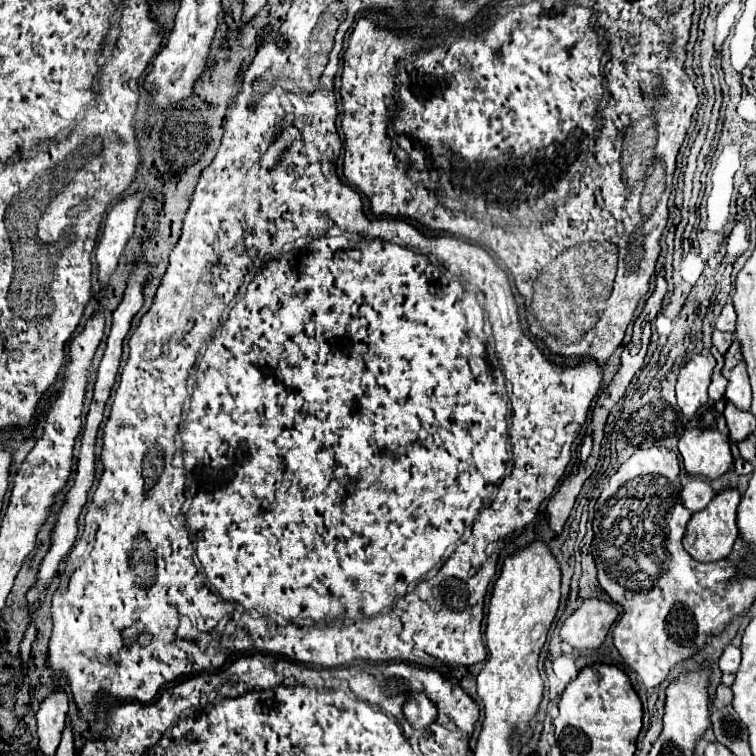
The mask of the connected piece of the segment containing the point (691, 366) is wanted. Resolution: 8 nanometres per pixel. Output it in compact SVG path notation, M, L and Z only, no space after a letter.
M698 354L680 368L676 382L676 400L684 416L692 418L696 410L708 402L708 386L714 364L716 360L712 354Z

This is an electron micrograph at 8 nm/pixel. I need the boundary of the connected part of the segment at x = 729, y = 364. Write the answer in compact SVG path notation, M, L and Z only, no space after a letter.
M732 342L732 346L728 348L728 352L724 354L724 374L728 374L734 366L736 366L736 362L742 358L742 354L740 354L740 346L738 346L738 342Z

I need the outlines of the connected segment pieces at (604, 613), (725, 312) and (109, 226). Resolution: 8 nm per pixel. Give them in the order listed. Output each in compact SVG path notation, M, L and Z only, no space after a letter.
M598 598L584 600L584 604L564 620L560 638L578 650L600 648L616 618L618 610L614 604Z
M726 302L726 306L722 308L718 320L716 320L716 328L722 330L722 332L734 332L736 328L736 312L734 312L734 306L732 302Z
M136 190L132 196L120 200L112 206L104 220L104 234L96 246L96 262L98 262L98 280L106 288L110 276L118 266L118 258L124 252L126 242L134 234L136 212L142 204L142 190Z

